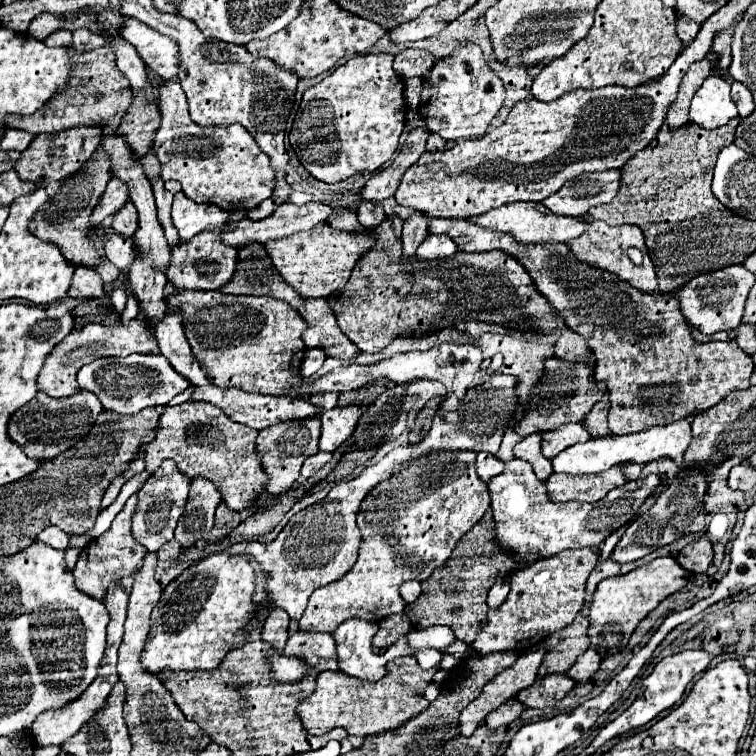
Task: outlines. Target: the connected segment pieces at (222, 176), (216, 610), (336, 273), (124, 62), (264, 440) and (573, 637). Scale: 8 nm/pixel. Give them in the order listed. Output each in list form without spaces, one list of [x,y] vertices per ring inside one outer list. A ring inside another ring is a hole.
[[[176,80],[162,82],[162,126],[154,138],[154,154],[160,162],[160,178],[178,180],[182,192],[194,202],[216,204],[226,212],[252,210],[270,198],[274,188],[274,172],[270,158],[258,148],[252,134],[238,124],[204,128],[192,122],[186,108],[186,94]]]
[[[218,552],[186,568],[170,582],[150,616],[150,634],[140,656],[150,674],[164,670],[210,670],[216,668],[226,652],[248,636],[248,624],[254,614],[254,570],[246,556]]]
[[[322,222],[310,230],[296,232],[288,238],[270,240],[264,246],[278,274],[286,278],[286,282],[298,294],[302,294],[302,298],[328,298],[330,294],[346,286],[354,264],[374,246],[374,236],[370,232],[336,230]]]
[[[102,34],[102,36],[104,36],[106,46],[110,46],[114,50],[116,64],[124,72],[124,76],[130,80],[132,90],[142,88],[146,94],[150,94],[152,88],[146,80],[146,66],[142,64],[136,48],[130,42],[126,42],[122,36],[108,36],[108,34]]]
[[[304,418],[304,420],[286,420],[274,426],[268,426],[266,430],[260,430],[256,436],[256,450],[262,458],[264,474],[268,476],[268,482],[264,490],[268,494],[280,496],[286,490],[292,488],[292,484],[300,476],[302,462],[318,452],[318,438],[320,438],[320,418]]]
[[[578,614],[570,626],[548,636],[546,640],[542,640],[536,646],[536,648],[546,650],[538,676],[566,672],[576,662],[576,658],[588,650],[588,646],[590,646],[590,640],[586,634],[588,624],[590,624],[588,618],[584,614]]]

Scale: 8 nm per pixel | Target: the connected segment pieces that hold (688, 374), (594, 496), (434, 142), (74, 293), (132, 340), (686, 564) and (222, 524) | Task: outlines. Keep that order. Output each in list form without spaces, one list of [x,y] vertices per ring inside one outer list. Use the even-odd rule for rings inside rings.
[[[428,218],[430,234],[448,234],[456,246],[464,252],[486,252],[486,250],[502,250],[504,254],[514,256],[532,276],[538,292],[542,292],[552,306],[564,316],[566,326],[578,332],[586,344],[592,348],[596,356],[594,378],[598,382],[606,382],[610,392],[610,414],[608,426],[612,434],[632,434],[642,432],[652,426],[678,422],[686,416],[696,416],[722,398],[726,398],[732,390],[744,390],[750,386],[752,374],[752,358],[738,348],[732,340],[726,342],[696,342],[692,336],[692,326],[686,322],[676,296],[662,294],[644,294],[634,290],[630,284],[622,282],[610,272],[596,270],[594,266],[584,266],[568,256],[566,244],[534,244],[522,246],[510,234],[502,234],[496,230],[484,230],[470,220],[462,218]]]
[[[612,466],[602,474],[552,474],[546,480],[548,498],[552,502],[598,502],[612,488],[626,482],[622,468],[624,466]]]
[[[430,134],[428,142],[426,142],[426,150],[428,152],[444,152],[444,150],[450,150],[456,142],[446,142],[444,138],[440,138],[438,134]]]
[[[76,266],[72,288],[68,292],[72,298],[100,298],[104,304],[110,304],[110,296],[104,290],[104,282],[94,268]]]
[[[136,316],[132,322],[112,326],[112,328],[106,328],[100,324],[86,324],[82,330],[72,330],[72,334],[66,336],[52,350],[42,372],[38,374],[38,390],[56,398],[70,396],[80,390],[76,384],[76,372],[84,364],[90,364],[92,360],[102,356],[128,356],[134,352],[140,352],[140,354],[158,352],[158,340],[154,338],[154,330],[146,330],[146,326],[142,326],[142,316]]]
[[[700,538],[700,540],[688,544],[686,548],[680,550],[676,560],[686,572],[692,572],[692,574],[706,572],[706,568],[712,562],[712,544],[710,544],[710,540]]]
[[[222,502],[222,504],[218,506],[218,510],[216,510],[216,524],[214,524],[212,532],[208,534],[208,540],[206,540],[206,542],[214,544],[216,540],[220,540],[220,538],[224,538],[226,534],[230,534],[230,530],[234,530],[236,524],[240,524],[240,522],[242,522],[242,516],[240,516],[238,512],[228,510],[226,504]]]

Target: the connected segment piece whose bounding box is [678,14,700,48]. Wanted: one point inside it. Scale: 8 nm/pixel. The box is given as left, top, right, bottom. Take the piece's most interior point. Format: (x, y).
(687, 27)

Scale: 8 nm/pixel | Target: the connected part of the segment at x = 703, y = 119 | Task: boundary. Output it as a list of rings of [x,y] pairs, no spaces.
[[[708,76],[690,104],[690,122],[700,128],[718,128],[738,118],[738,110],[730,98],[730,84],[724,76]]]

